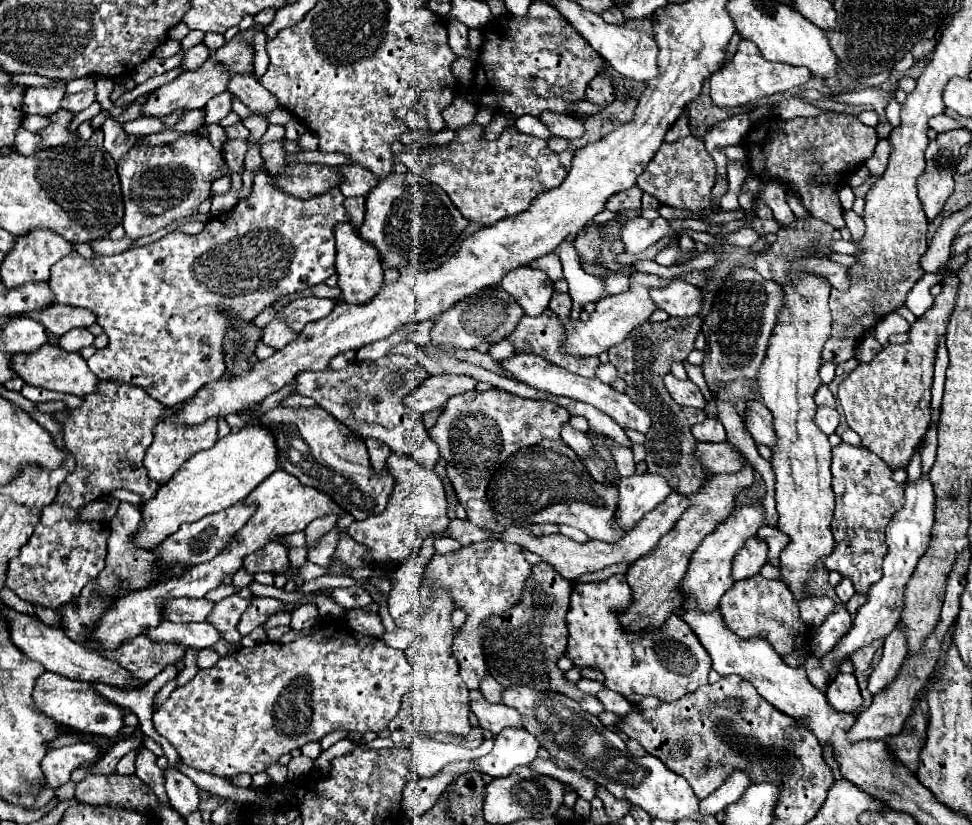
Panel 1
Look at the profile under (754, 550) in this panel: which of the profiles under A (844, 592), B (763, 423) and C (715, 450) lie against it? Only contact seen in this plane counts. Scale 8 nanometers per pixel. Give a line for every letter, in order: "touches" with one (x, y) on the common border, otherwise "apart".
A: apart
B: apart
C: apart

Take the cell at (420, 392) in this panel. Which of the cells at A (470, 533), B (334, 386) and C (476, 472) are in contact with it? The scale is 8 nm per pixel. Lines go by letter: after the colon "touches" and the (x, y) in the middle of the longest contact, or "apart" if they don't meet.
A: apart
B: touches (407, 395)
C: touches (455, 395)

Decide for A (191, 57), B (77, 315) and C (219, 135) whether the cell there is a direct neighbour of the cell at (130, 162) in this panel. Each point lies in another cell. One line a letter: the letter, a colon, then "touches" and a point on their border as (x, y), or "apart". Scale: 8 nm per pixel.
A: apart
B: apart
C: touches (212, 145)

